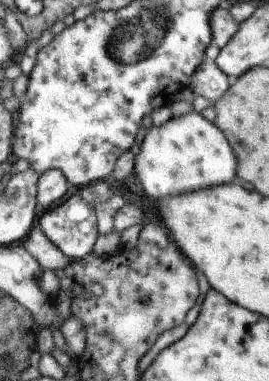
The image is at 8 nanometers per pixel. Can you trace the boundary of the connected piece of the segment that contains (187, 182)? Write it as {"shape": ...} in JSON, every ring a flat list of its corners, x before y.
{"shape":[[195,111,177,118,170,118,160,126,151,126,139,139,141,154,135,158,135,172,143,191,150,199,159,200,165,196,181,196,195,192,199,188,209,188,215,184,231,184,237,178,237,158,233,156,231,144,227,142,221,128,209,122,203,114]]}

